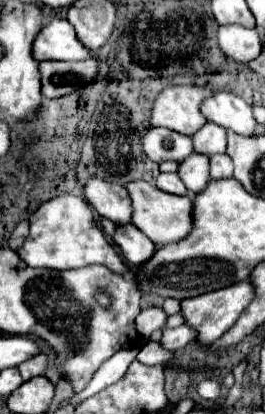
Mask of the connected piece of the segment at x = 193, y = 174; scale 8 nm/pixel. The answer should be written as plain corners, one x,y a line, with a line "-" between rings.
191,153
189,157
185,157
179,163
179,177
181,181
187,185
189,193
195,195
199,191
205,189
205,185
209,183
209,157
201,155
201,153

